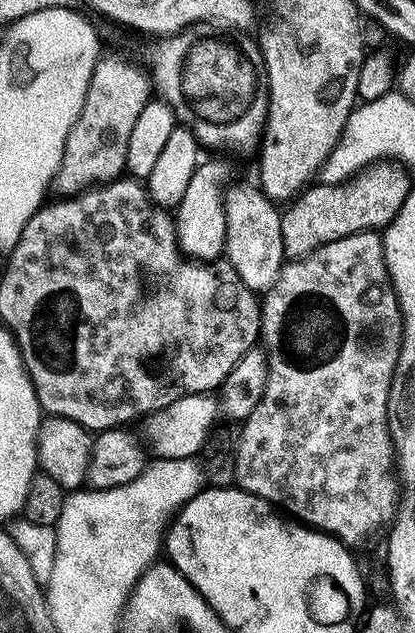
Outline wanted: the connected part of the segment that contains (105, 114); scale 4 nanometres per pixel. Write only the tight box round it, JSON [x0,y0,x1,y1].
[52,53,152,196]

